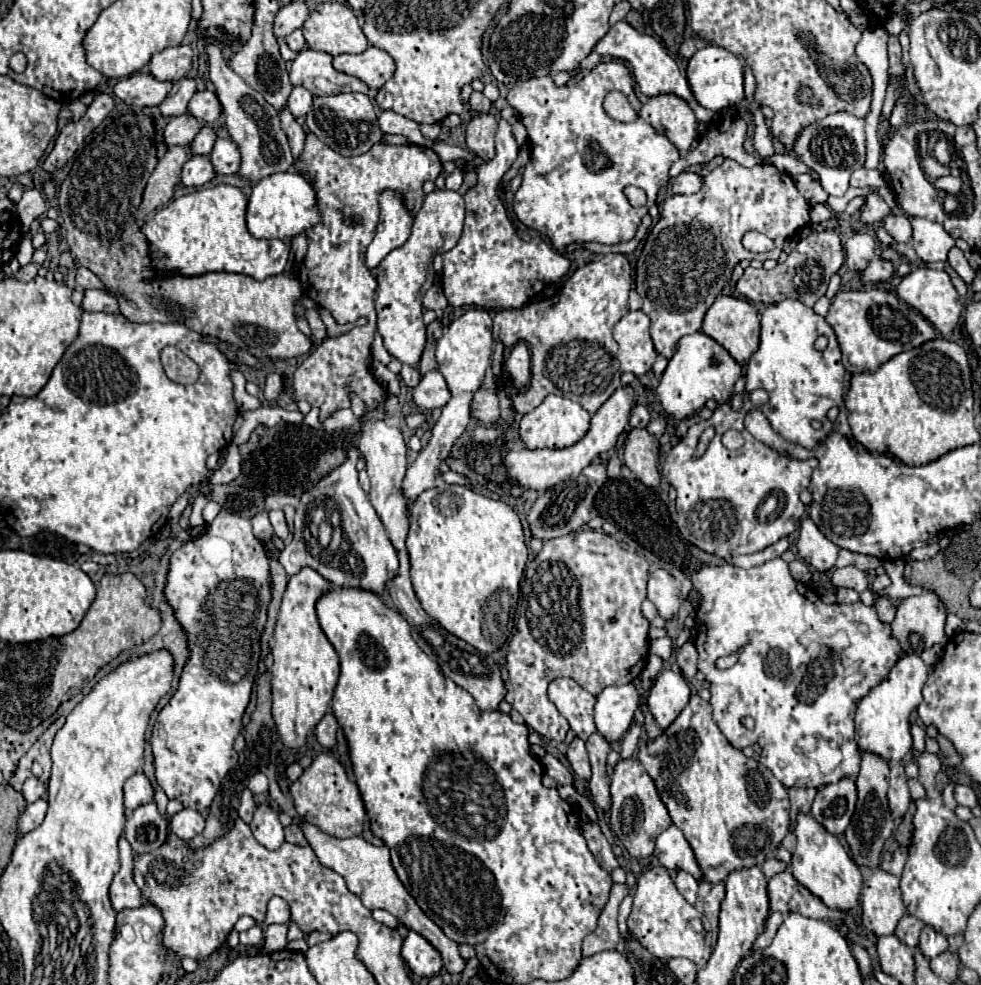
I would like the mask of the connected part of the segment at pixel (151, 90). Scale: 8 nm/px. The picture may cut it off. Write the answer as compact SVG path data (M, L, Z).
M148 72L132 74L114 86L114 96L128 106L158 106L170 92L170 82L158 82Z

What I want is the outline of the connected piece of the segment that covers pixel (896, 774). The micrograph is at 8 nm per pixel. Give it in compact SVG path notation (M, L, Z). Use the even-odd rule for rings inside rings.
M890 762L890 790L888 790L888 806L890 806L890 814L894 820L900 820L904 816L904 812L910 806L910 792L906 786L906 774L904 774L904 766L900 762Z

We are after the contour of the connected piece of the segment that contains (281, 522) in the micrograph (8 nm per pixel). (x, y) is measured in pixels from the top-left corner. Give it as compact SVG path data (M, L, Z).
M272 510L272 512L270 512L270 522L272 522L274 534L276 534L278 538L286 540L286 538L288 538L288 534L290 534L290 530L288 530L288 526L286 526L284 512L282 512L282 510Z

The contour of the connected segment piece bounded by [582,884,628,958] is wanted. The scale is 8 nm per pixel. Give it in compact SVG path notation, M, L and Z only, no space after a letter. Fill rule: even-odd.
M614 884L610 890L610 900L606 904L606 908L602 910L602 916L598 918L598 926L596 930L586 936L584 944L582 944L582 956L594 956L598 952L604 950L612 950L620 944L620 936L618 936L618 924L616 924L616 916L618 916L618 906L624 900L624 896L628 894L626 884Z

